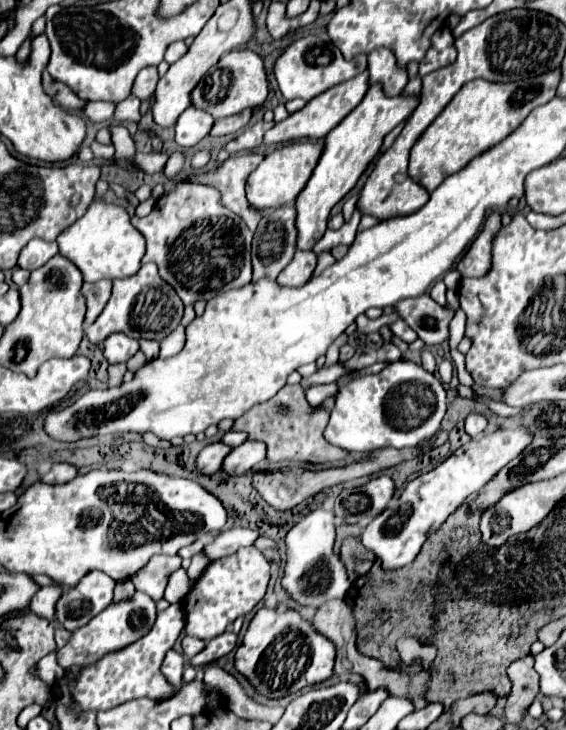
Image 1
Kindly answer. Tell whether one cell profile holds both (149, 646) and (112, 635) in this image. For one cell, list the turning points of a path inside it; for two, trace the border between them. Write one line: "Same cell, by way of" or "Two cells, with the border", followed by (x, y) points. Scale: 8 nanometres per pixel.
Two cells, with the border (99, 660), (103, 660), (106, 655), (113, 652), (124, 650), (124, 647), (128, 647), (128, 645), (143, 639), (152, 630), (156, 620)

